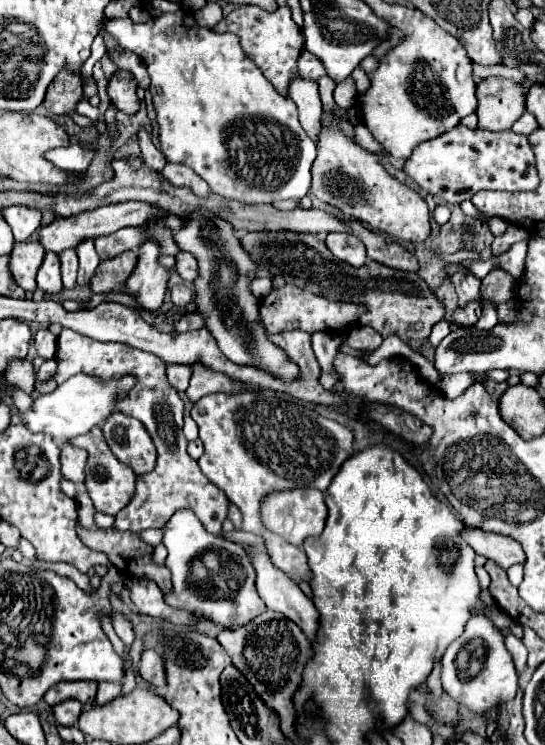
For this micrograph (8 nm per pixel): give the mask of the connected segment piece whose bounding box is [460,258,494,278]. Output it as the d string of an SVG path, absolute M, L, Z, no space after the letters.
M494 258L486 260L486 262L470 262L470 260L464 260L460 262L464 268L468 268L470 272L474 272L478 278L484 278L488 274L488 270L494 268Z

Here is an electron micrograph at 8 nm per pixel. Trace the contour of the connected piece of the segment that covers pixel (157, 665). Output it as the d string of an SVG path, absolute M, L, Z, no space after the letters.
M144 650L140 660L140 674L146 682L150 682L156 688L166 686L166 672L162 666L162 658L156 650Z

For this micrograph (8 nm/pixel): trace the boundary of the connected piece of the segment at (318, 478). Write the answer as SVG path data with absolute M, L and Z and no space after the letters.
M272 390L260 394L210 394L192 408L192 418L200 428L204 454L198 464L202 474L216 484L242 512L242 530L260 534L266 540L272 562L294 580L310 580L306 554L288 544L278 534L268 532L260 522L260 498L274 490L318 488L326 490L344 460L354 454L352 430L324 418L310 404L294 402Z

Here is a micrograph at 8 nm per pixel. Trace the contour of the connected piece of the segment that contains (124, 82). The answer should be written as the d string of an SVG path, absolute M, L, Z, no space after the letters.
M118 70L108 84L108 96L124 114L136 114L140 110L140 98L136 96L136 80L132 72Z

